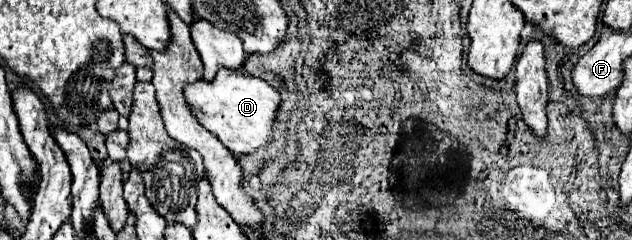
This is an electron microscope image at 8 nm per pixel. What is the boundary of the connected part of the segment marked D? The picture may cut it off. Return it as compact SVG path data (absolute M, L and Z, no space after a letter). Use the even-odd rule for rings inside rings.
M223 68L223 72L217 72L213 82L199 80L185 86L185 98L199 122L239 156L251 154L273 142L271 136L277 122L277 110L281 106L281 94L265 80L245 72L225 72Z

